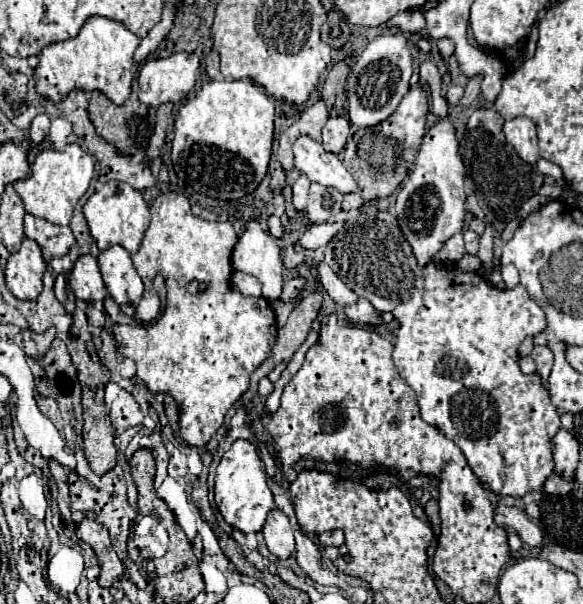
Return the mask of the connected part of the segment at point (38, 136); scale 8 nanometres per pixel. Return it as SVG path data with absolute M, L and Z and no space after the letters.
M37 115L35 119L33 119L33 123L31 123L31 141L33 143L41 143L43 139L45 139L45 135L49 133L49 123L51 123L51 119L49 119L49 115Z

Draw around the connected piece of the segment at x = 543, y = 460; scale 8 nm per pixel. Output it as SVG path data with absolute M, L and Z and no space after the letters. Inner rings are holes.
M377 211L375 215L367 215L363 221L355 223L355 225L349 225L349 227L343 227L323 249L323 261L337 273L337 277L349 287L353 289L359 297L365 297L371 301L371 305L379 311L379 313L385 313L385 311L391 311L395 315L395 319L401 323L399 331L397 331L397 343L395 343L395 351L393 351L393 361L395 361L395 367L399 371L399 375L407 381L407 385L417 393L417 401L419 401L419 409L421 409L421 419L433 427L437 427L443 435L447 435L451 441L455 441L469 467L473 469L473 473L479 477L481 483L485 483L495 495L509 495L509 497L523 497L525 493L529 491L537 491L543 487L543 483L547 481L547 477L553 473L553 455L551 455L551 439L555 437L555 433L561 429L561 421L559 421L559 413L555 411L555 407L551 405L551 401L547 401L547 389L543 387L541 383L541 377L539 373L531 373L531 375L525 375L521 369L519 369L519 345L523 343L523 339L527 335L535 337L537 333L541 333L541 329L545 329L545 313L543 309L529 297L529 293L525 291L523 285L515 285L513 289L507 289L507 293L501 293L497 287L493 287L487 279L483 279L481 275L477 273L463 273L459 271L457 267L435 267L435 263L431 261L429 265L421 267L417 265L411 249L409 249L409 243L405 241L399 225L397 225L397 219L391 211Z

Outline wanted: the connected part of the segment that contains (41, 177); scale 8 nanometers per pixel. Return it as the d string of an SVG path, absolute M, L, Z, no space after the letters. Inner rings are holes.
M77 143L67 145L67 149L61 153L55 149L45 149L37 155L35 163L31 165L31 177L25 181L15 181L15 191L23 199L27 213L47 219L55 225L69 225L77 201L85 195L89 187L93 169L93 157L83 151Z

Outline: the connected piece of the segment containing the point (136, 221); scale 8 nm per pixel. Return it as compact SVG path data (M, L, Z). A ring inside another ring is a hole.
M109 181L99 191L95 191L83 205L83 215L87 219L91 237L95 239L99 251L105 251L113 245L125 247L129 253L137 253L141 237L149 227L149 207L143 195L127 183Z

